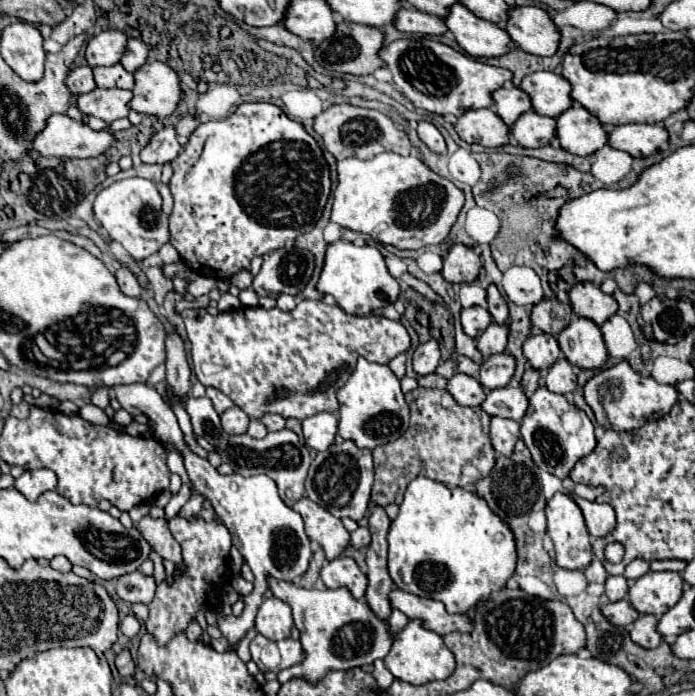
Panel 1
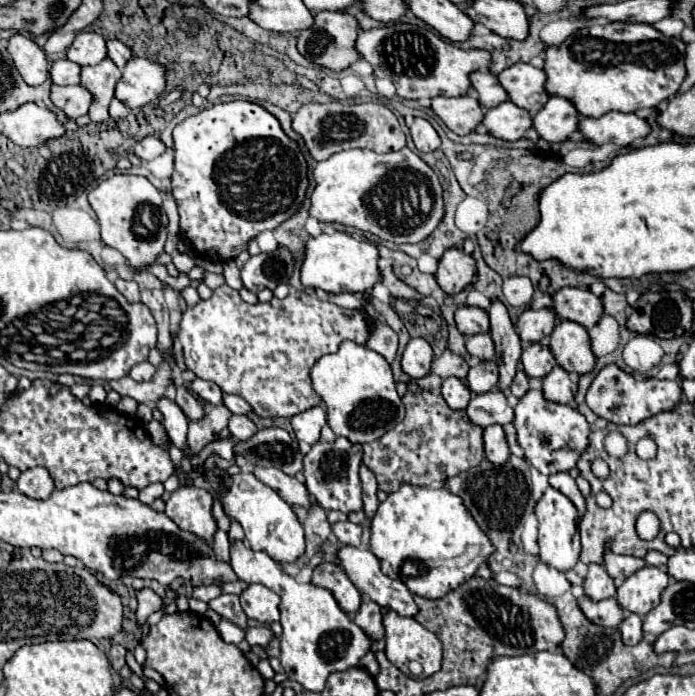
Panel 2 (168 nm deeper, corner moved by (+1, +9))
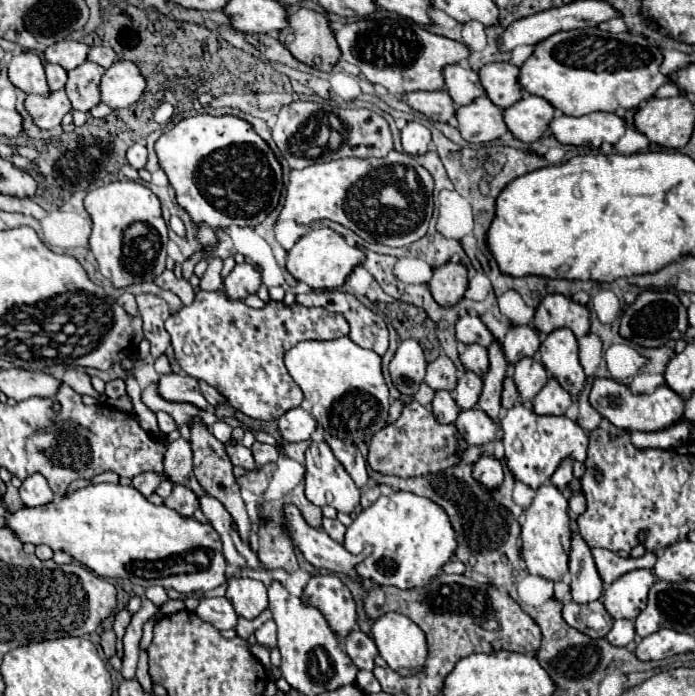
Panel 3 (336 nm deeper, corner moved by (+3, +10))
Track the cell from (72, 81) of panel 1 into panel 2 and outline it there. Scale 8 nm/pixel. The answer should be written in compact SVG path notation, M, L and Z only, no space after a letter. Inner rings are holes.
M55 60L51 66L53 84L77 84L79 82L79 66L67 60Z

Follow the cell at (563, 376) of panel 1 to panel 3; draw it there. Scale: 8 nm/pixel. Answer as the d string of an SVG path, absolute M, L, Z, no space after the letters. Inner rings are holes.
M551 377L535 395L531 407L539 415L563 415L571 403L573 399L569 397L569 393L565 393L565 389L561 389L561 385L557 385L557 381L553 381Z

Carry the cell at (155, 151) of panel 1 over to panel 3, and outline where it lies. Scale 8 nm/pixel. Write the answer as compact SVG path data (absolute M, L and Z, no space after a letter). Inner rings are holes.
M135 143L133 147L129 147L129 151L127 151L127 161L129 161L129 165L135 167L135 169L145 167L145 163L147 163L147 147L141 145L141 143Z

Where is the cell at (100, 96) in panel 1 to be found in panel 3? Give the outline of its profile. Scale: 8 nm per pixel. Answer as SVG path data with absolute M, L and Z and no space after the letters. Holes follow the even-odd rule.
M49 91L49 95L41 97L41 95L29 95L25 101L27 111L33 115L35 123L41 129L53 129L61 123L65 113L71 113L73 107L69 105L67 93L61 91Z

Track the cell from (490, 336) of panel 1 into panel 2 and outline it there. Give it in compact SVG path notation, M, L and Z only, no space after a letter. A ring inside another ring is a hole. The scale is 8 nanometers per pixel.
M475 334L467 338L467 352L471 356L477 356L479 360L493 360L495 358L495 346L491 342L491 334Z

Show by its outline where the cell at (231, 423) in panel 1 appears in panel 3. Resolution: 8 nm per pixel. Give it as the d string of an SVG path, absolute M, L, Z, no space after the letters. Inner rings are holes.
M179 437L173 443L167 445L165 453L165 471L163 471L171 481L177 485L187 485L191 487L199 497L205 497L207 491L201 489L199 481L193 477L193 449L187 439Z

